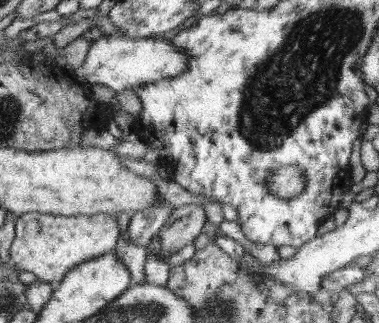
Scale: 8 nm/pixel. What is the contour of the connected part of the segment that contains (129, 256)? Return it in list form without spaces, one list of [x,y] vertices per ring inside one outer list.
[[[122,212],[116,215],[120,223],[120,240],[116,246],[119,256],[128,264],[128,271],[131,273],[133,284],[145,285],[146,272],[144,266],[148,262],[146,247],[132,244],[128,240],[128,225],[132,221],[132,216],[128,212]]]

